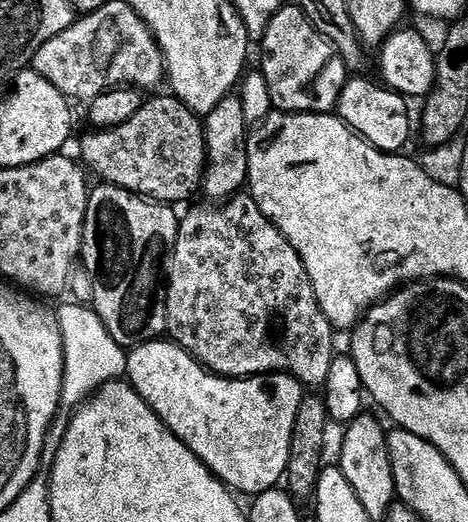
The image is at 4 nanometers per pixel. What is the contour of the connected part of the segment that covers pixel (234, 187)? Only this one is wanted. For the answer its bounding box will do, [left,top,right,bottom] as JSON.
[201,94,248,202]

